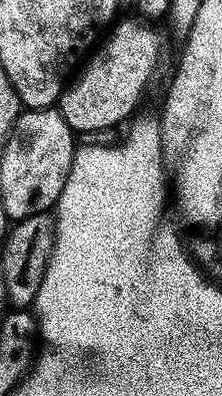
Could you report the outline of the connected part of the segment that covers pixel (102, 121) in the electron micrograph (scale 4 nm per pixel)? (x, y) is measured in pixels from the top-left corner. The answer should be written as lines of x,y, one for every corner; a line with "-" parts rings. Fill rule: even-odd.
134,19
115,22
109,28
110,36
108,31
97,50
81,64
82,72
80,67
62,88
56,106
74,132
106,131
117,123
125,124
135,114
134,106
141,99
142,90
153,77
154,66
158,63
158,39
146,28
149,26
145,22

